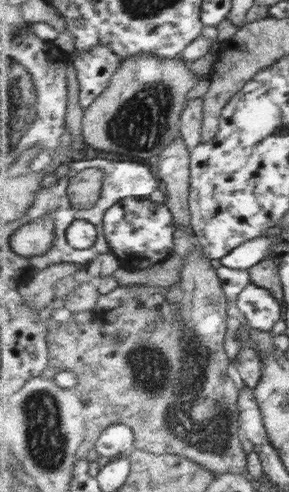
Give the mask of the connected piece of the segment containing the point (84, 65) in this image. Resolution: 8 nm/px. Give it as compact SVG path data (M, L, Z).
M107 45L73 53L73 65L80 86L79 104L87 109L106 89L123 57Z

